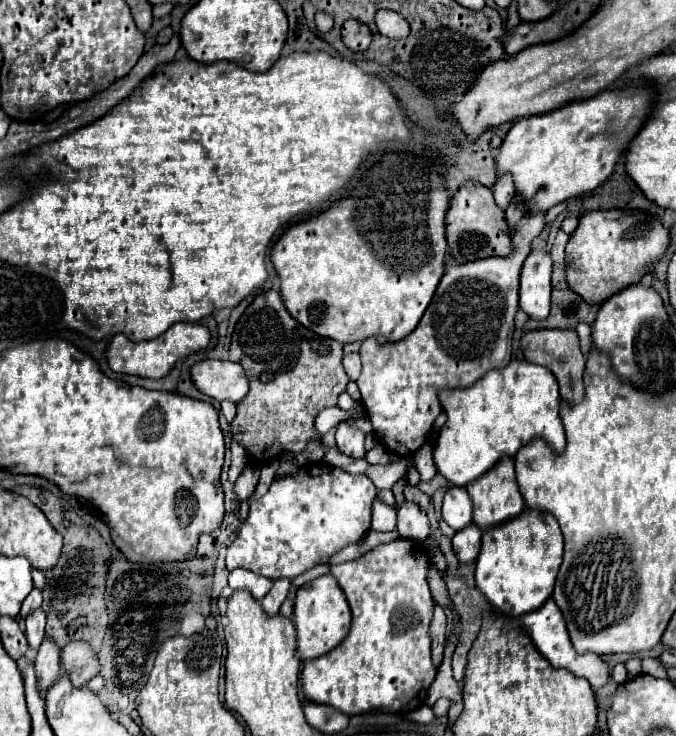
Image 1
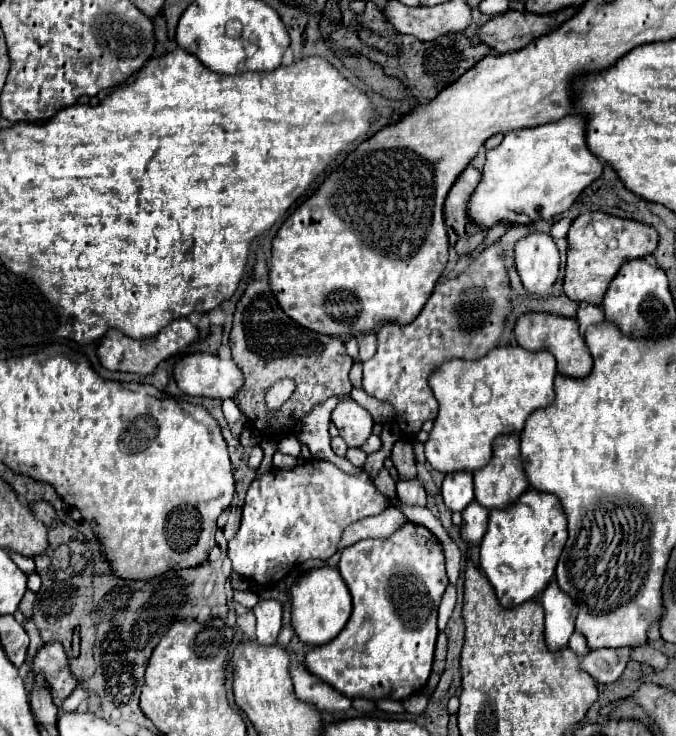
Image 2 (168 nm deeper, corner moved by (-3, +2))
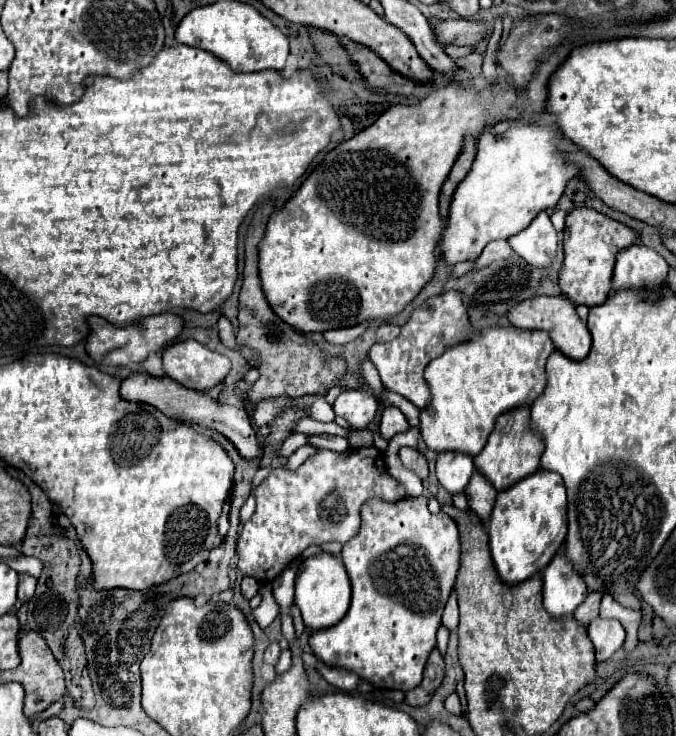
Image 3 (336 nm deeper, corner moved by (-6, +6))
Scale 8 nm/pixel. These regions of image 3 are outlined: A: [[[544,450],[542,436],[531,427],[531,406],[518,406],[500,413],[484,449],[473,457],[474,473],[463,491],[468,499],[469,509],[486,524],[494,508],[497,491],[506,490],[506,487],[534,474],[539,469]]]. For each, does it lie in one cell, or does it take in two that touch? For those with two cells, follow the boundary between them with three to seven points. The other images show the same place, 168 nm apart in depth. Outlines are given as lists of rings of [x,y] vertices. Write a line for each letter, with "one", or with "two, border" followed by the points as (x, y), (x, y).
A: two, border (475, 469), (487, 479), (497, 490)

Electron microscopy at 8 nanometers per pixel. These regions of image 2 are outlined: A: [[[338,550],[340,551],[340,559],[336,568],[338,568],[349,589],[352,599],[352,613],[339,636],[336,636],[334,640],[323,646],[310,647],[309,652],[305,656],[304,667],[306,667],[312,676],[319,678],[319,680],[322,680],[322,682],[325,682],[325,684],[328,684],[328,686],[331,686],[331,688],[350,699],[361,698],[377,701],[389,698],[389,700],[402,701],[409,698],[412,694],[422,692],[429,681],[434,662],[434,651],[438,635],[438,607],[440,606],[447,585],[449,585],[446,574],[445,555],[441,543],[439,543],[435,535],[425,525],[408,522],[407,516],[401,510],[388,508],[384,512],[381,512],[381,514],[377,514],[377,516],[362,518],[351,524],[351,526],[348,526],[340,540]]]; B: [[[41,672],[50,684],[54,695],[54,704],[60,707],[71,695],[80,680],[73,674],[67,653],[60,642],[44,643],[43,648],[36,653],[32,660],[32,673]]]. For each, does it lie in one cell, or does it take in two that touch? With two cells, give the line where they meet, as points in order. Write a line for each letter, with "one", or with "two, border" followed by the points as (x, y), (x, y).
A: two, border (407, 522), (399, 526), (387, 537), (359, 539), (340, 551)
B: one

